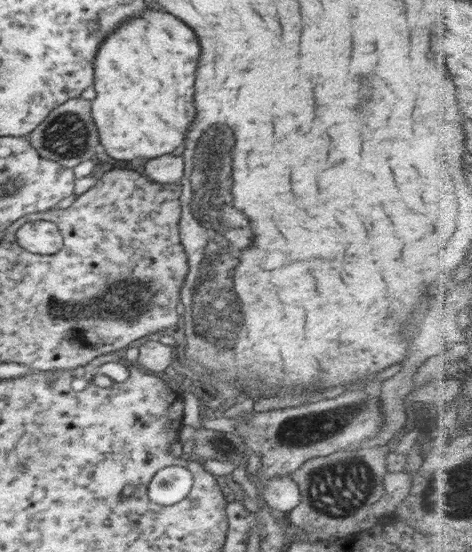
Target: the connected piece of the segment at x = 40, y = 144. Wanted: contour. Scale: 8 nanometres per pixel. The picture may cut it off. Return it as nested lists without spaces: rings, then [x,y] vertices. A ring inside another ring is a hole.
[[[73,98],[64,101],[27,135],[35,151],[45,159],[73,168],[83,161],[95,159],[95,147],[99,145],[98,131],[91,117],[91,101]]]

